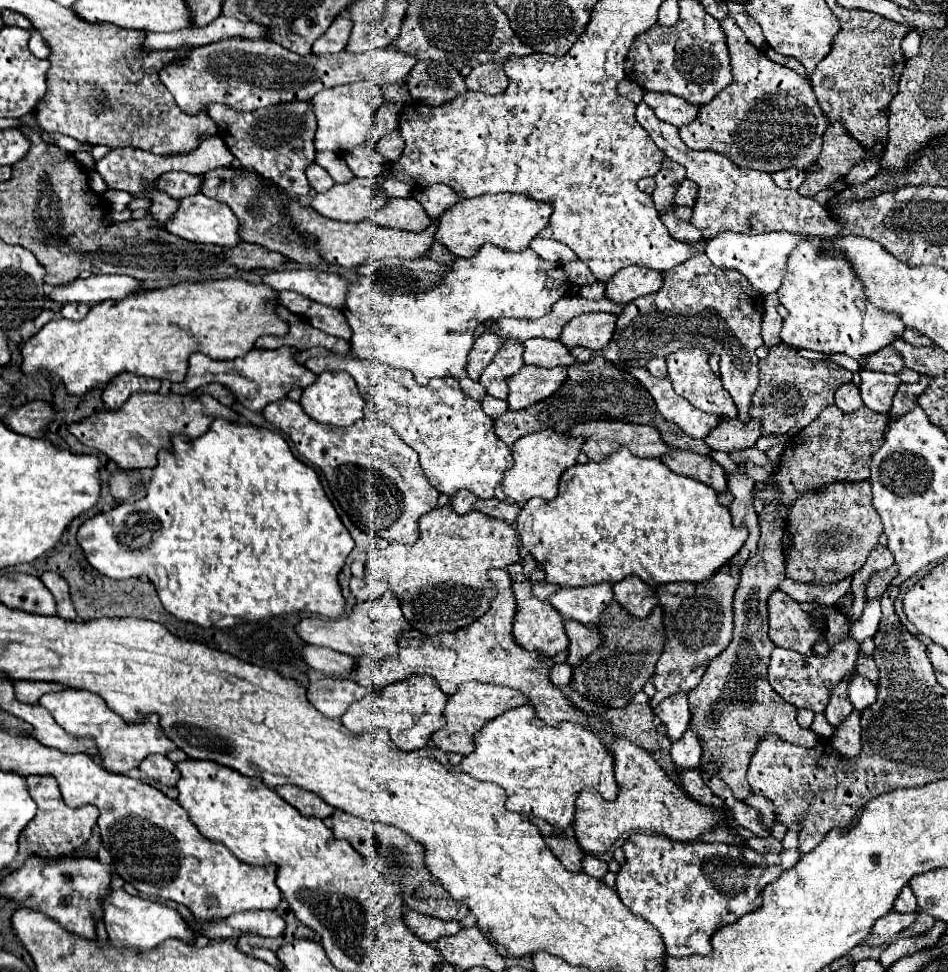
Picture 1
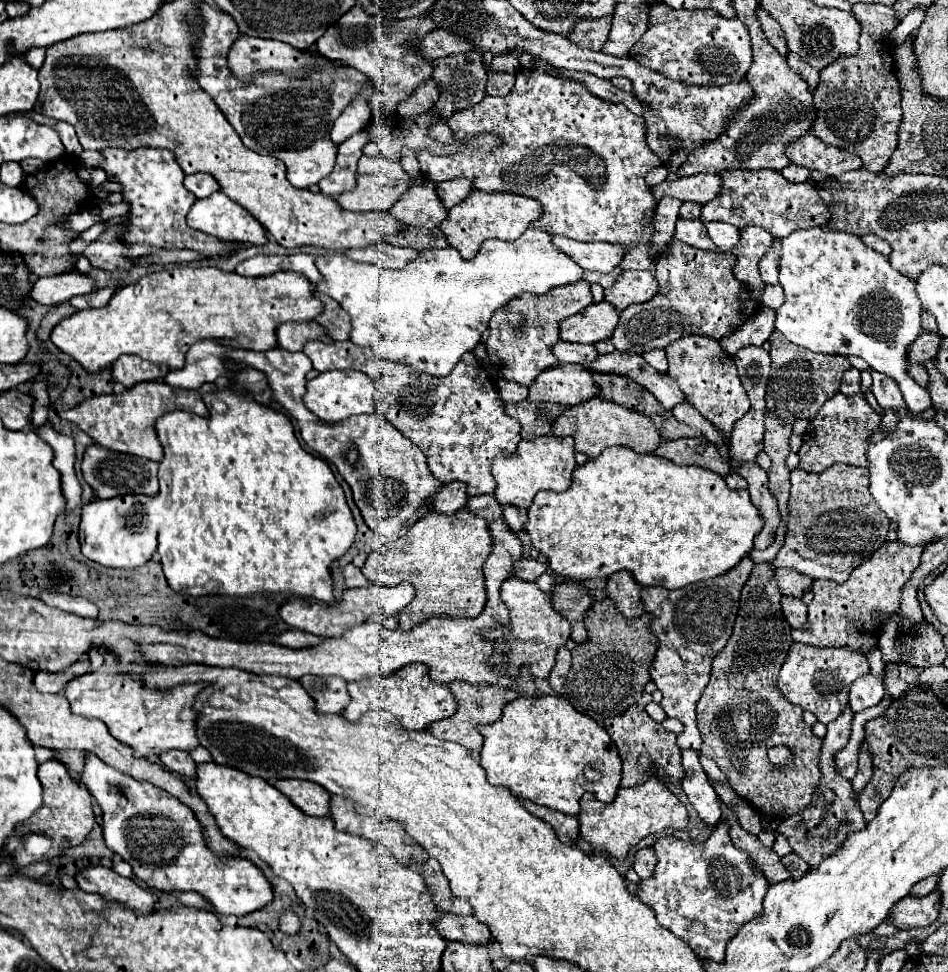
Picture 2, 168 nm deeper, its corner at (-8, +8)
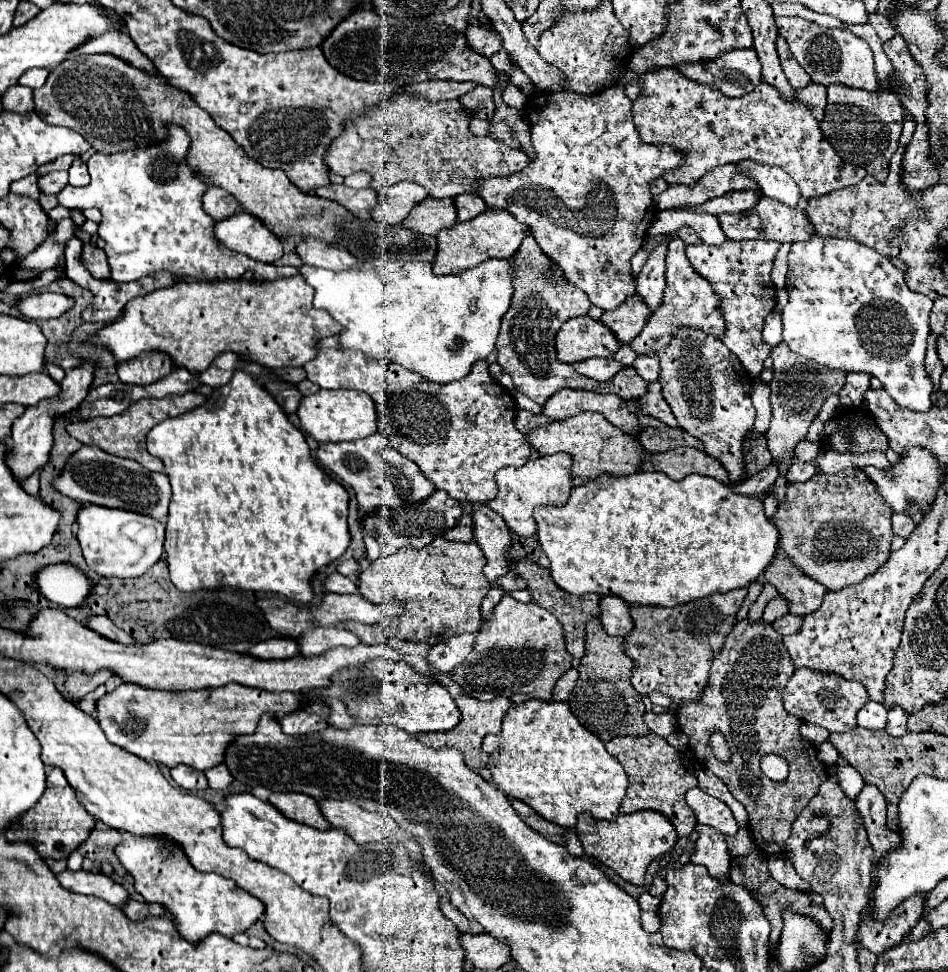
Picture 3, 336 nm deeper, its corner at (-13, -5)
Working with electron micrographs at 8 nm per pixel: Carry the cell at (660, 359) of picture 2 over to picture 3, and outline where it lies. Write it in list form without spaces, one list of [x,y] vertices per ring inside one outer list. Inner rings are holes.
[[[639,356],[633,362],[633,368],[645,382],[655,382],[659,378],[659,372],[661,372],[657,356]]]

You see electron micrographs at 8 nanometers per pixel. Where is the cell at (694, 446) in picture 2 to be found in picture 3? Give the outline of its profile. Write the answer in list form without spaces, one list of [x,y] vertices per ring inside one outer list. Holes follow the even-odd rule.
[[[675,448],[669,452],[647,454],[639,468],[647,470],[647,472],[659,470],[659,472],[667,474],[671,480],[681,480],[687,474],[695,472],[695,474],[711,476],[723,484],[729,484],[727,472],[721,466],[721,462],[715,460],[713,456],[707,456],[701,450],[695,450],[695,448]]]

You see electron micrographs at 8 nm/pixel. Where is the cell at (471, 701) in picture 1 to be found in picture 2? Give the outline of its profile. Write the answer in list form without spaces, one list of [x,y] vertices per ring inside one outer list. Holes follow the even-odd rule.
[[[452,681],[448,685],[452,689],[452,693],[456,695],[458,701],[458,711],[456,715],[444,719],[444,721],[436,721],[428,727],[428,733],[432,733],[436,739],[444,739],[444,741],[456,741],[466,749],[480,749],[482,747],[482,735],[476,733],[478,725],[492,725],[502,717],[502,709],[506,703],[516,701],[520,697],[518,691],[510,691],[510,689],[500,689],[500,687],[490,687],[490,685],[472,685],[466,681]]]

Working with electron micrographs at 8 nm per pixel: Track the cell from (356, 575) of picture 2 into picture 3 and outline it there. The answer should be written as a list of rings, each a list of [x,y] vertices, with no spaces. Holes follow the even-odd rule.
[[[331,572],[325,582],[323,582],[327,592],[335,592],[335,594],[357,594],[357,584],[351,582],[347,576],[341,576],[339,572]]]

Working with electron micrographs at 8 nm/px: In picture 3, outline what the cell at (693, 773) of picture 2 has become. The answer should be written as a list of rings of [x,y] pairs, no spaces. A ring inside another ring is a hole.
[[[697,824],[697,830],[701,836],[695,842],[691,862],[703,864],[711,876],[717,876],[717,880],[729,880],[729,854],[723,834],[703,824]]]

